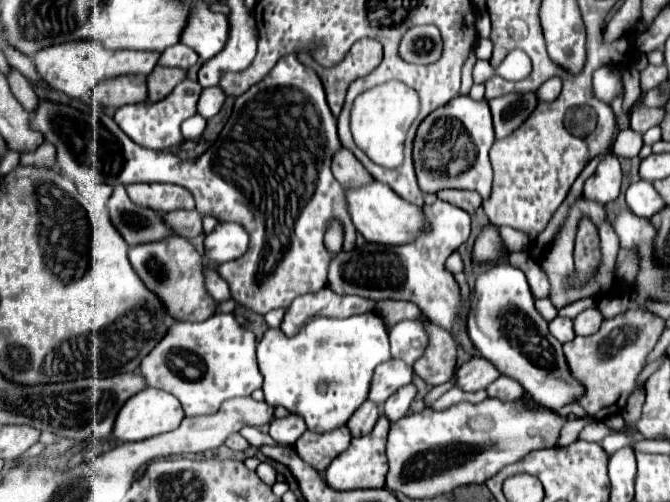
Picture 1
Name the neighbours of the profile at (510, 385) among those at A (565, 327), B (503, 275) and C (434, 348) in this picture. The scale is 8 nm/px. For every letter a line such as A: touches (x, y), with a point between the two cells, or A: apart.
A: apart
B: touches (517, 380)
C: apart

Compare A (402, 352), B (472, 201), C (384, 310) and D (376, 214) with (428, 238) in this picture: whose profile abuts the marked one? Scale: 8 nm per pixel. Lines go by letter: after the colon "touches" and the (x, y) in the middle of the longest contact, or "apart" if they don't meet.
A: touches (427, 316)
B: touches (454, 205)
C: touches (405, 300)
D: touches (409, 241)

